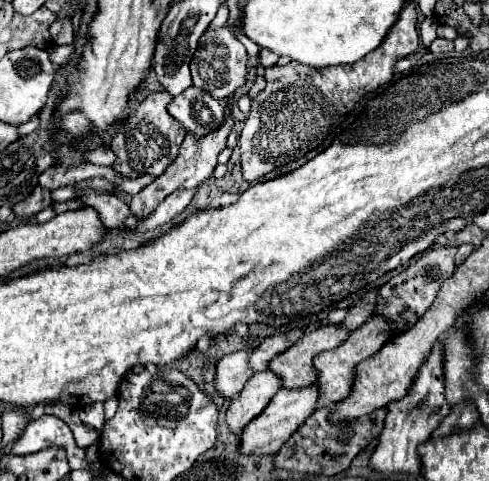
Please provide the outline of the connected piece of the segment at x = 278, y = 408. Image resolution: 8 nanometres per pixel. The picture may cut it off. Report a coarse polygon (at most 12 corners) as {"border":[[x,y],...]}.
{"border":[[319,387],[281,389],[241,435],[241,453],[275,455],[313,415]]}

